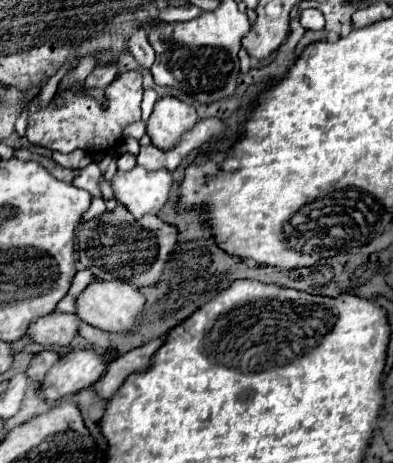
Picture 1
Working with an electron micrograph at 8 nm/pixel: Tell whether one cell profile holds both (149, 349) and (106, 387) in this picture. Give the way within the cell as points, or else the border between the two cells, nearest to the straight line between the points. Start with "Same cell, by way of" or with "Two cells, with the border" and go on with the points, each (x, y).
Same cell, by way of (130, 364)

